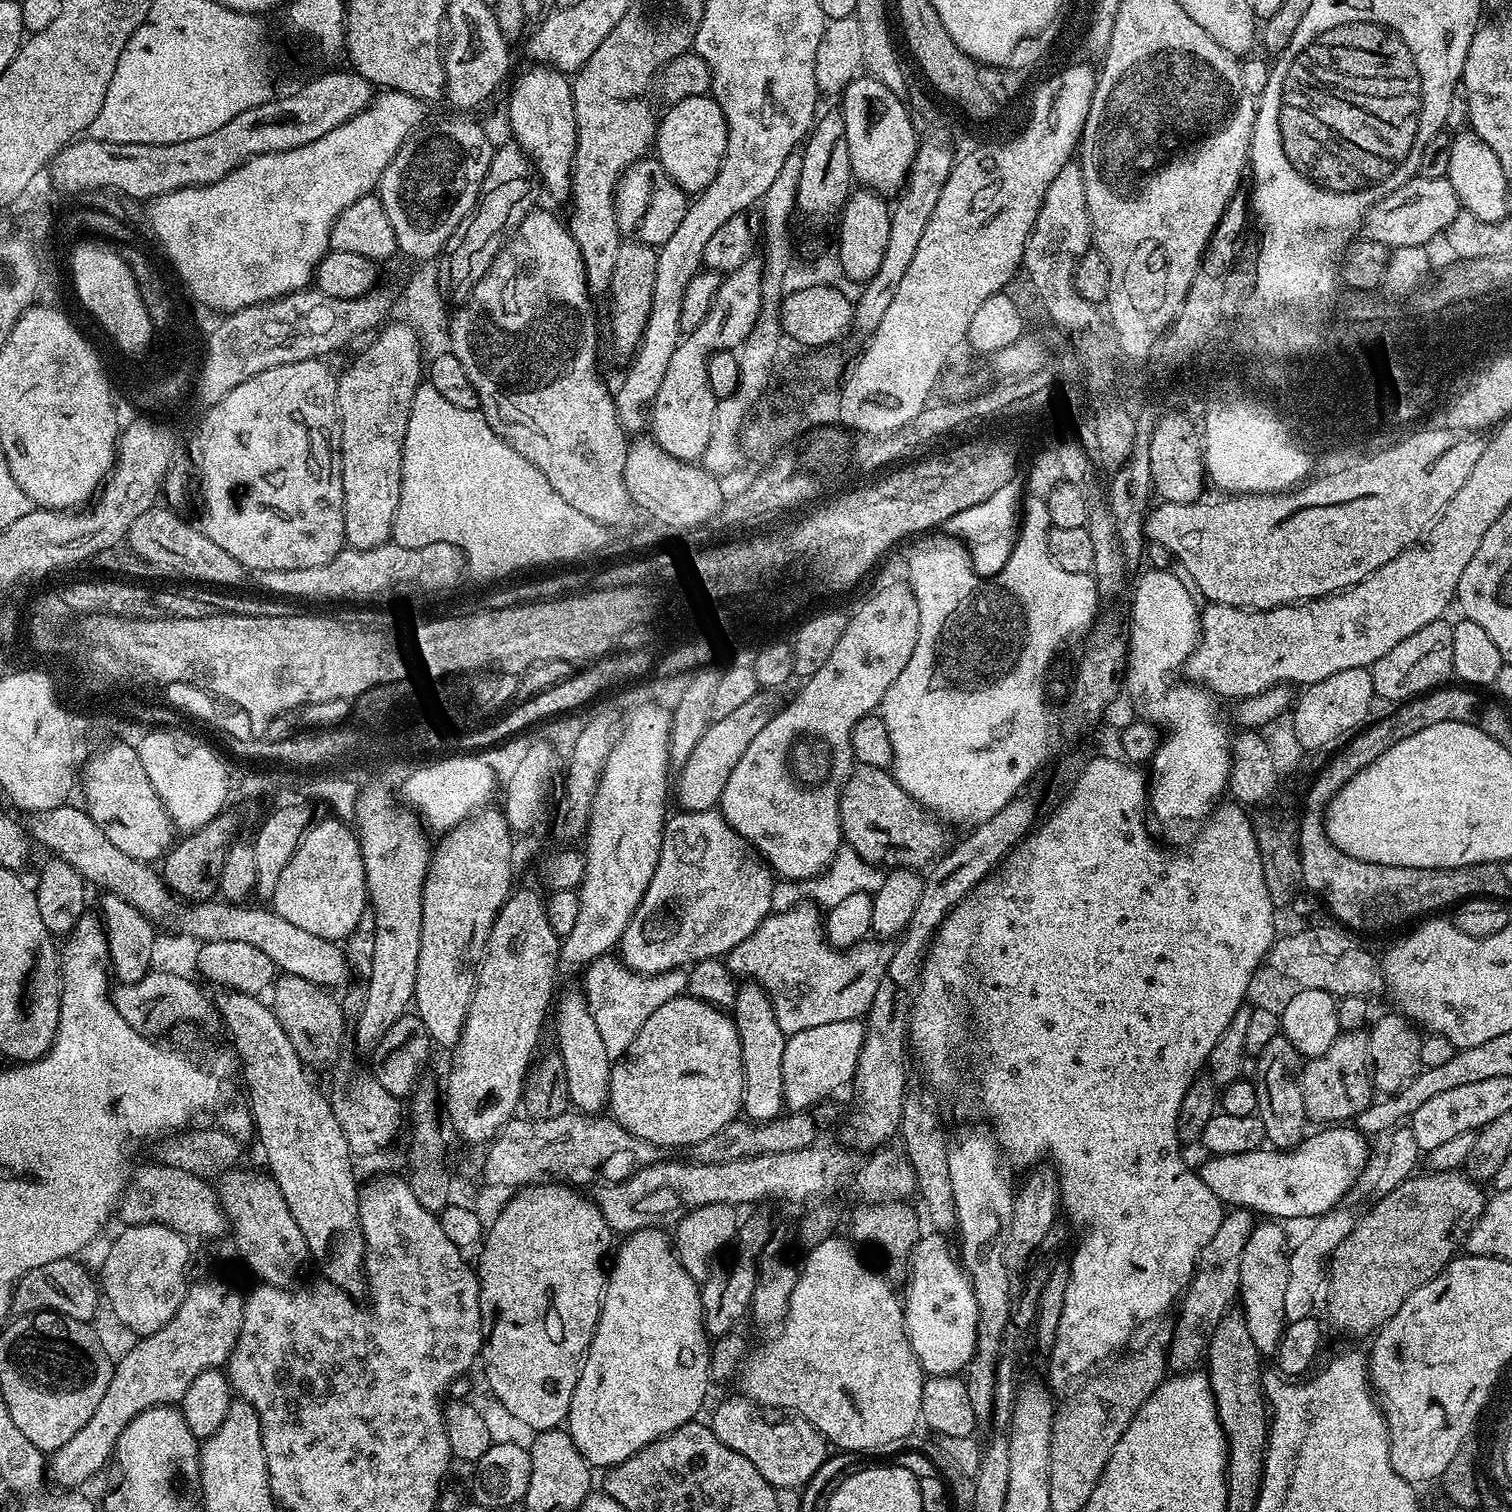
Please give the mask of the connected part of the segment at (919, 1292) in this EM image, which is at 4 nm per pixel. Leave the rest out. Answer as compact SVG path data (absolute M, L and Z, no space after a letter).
M924 1234L916 1241L906 1268L908 1285L902 1291L908 1341L920 1367L934 1376L950 1376L967 1369L976 1352L978 1306L974 1290L963 1267L954 1259L953 1249L951 1252L944 1245L944 1239L940 1234Z

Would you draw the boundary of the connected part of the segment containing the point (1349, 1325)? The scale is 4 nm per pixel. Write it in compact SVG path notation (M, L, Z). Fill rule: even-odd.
M1429 1171L1427 1175L1428 1176L1420 1176L1420 1174L1413 1175L1411 1178L1402 1181L1392 1193L1386 1194L1386 1196L1376 1204L1371 1205L1364 1213L1364 1216L1357 1222L1354 1230L1350 1231L1350 1234L1347 1234L1346 1238L1339 1243L1338 1248L1332 1252L1328 1265L1326 1301L1328 1300L1328 1316L1332 1319L1332 1324L1338 1331L1349 1332L1352 1336L1369 1335L1368 1337L1371 1337L1373 1333L1399 1310L1402 1306L1402 1302L1406 1302L1406 1298L1410 1298L1410 1294L1414 1294L1414 1290L1418 1290L1418 1286L1426 1286L1426 1282L1433 1280L1435 1276L1454 1259L1458 1252L1455 1240L1456 1232L1460 1232L1460 1234L1467 1233L1476 1217L1484 1211L1486 1196L1485 1193L1480 1193L1481 1185L1479 1183L1469 1180L1459 1171Z

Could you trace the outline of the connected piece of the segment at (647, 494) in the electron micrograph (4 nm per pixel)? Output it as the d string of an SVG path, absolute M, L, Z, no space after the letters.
M633 439L628 445L626 466L624 467L624 483L632 491L632 496L645 506L649 516L656 513L666 526L673 524L692 524L708 516L716 508L719 499L716 484L695 468L687 468L679 459L671 456L656 440Z

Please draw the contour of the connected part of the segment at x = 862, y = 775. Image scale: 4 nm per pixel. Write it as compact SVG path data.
M856 764L852 775L843 783L840 791L840 830L847 847L854 849L868 864L883 866L885 869L923 869L923 864L931 865L937 859L940 848L940 830L933 819L910 798L892 777L888 768Z

